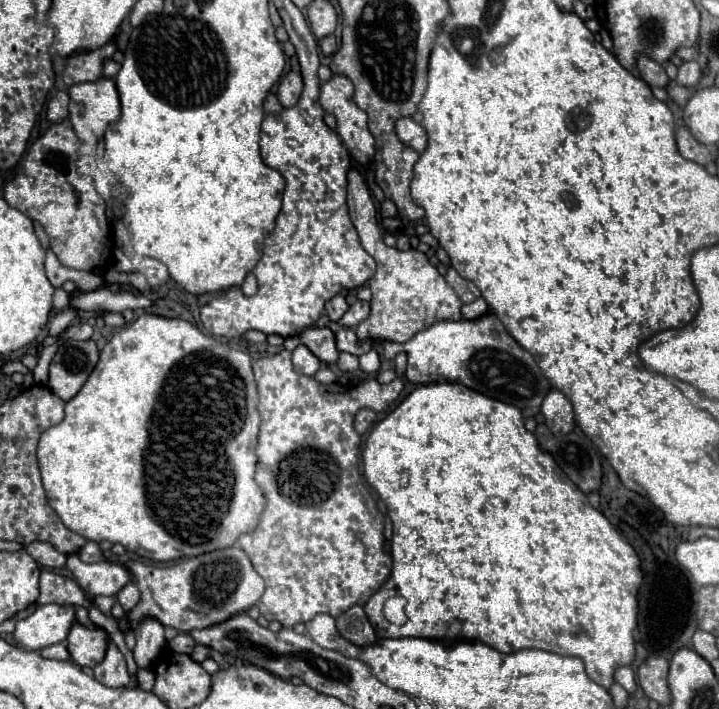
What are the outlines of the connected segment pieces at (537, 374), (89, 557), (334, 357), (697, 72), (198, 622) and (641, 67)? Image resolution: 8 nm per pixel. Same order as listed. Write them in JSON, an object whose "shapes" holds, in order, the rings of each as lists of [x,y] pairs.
{"shapes":[[[[494,314],[480,316],[476,320],[444,320],[436,322],[404,344],[382,342],[382,358],[392,362],[396,354],[406,352],[406,380],[412,384],[436,384],[436,382],[460,382],[474,392],[488,398],[512,404],[528,416],[540,412],[544,396],[550,392],[550,384],[544,386],[544,374],[538,368],[530,352],[506,332],[502,322]]],[[[86,542],[86,544],[82,546],[82,550],[78,552],[78,556],[80,556],[80,560],[86,560],[86,562],[106,560],[104,554],[102,554],[102,550],[100,550],[100,546],[98,546],[96,542]]],[[[306,328],[300,334],[300,342],[324,364],[336,364],[338,362],[338,348],[336,338],[332,330],[328,328]]],[[[684,62],[678,68],[678,78],[676,82],[682,86],[696,86],[702,78],[702,66],[698,62]]],[[[238,546],[184,558],[182,562],[164,568],[146,566],[132,560],[124,562],[124,566],[142,592],[140,604],[128,616],[132,628],[138,626],[138,620],[142,620],[144,616],[152,616],[164,626],[174,626],[176,630],[184,632],[206,628],[210,624],[224,622],[238,612],[246,612],[264,594],[264,580],[254,570],[246,552],[242,552]]],[[[648,56],[638,58],[638,72],[654,88],[666,88],[666,84],[670,82],[670,78],[666,76],[664,66],[660,66],[658,62],[650,60]]]]}

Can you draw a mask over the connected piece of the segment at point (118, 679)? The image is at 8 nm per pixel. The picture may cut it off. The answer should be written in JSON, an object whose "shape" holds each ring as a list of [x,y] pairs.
{"shape":[[[108,638],[108,648],[106,648],[104,662],[94,668],[94,678],[100,684],[108,686],[108,688],[130,686],[130,676],[128,676],[128,670],[126,670],[126,660],[124,660],[122,652],[116,648],[116,644],[110,638]]]}

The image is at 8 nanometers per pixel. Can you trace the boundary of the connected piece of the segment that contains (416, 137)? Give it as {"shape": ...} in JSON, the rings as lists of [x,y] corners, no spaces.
{"shape":[[[400,118],[396,122],[396,136],[416,152],[422,152],[426,148],[426,130],[412,118]]]}

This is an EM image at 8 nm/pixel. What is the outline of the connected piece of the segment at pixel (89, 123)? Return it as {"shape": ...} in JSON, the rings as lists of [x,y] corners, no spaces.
{"shape":[[[110,78],[84,82],[70,88],[70,122],[86,148],[94,148],[104,136],[108,124],[120,118],[120,100],[116,84]]]}

